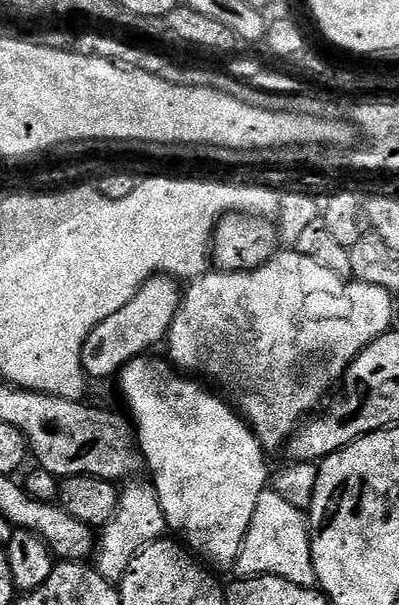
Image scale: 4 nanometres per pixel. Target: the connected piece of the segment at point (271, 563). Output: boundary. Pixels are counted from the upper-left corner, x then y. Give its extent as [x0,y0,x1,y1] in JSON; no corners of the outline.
[234,490,316,588]

